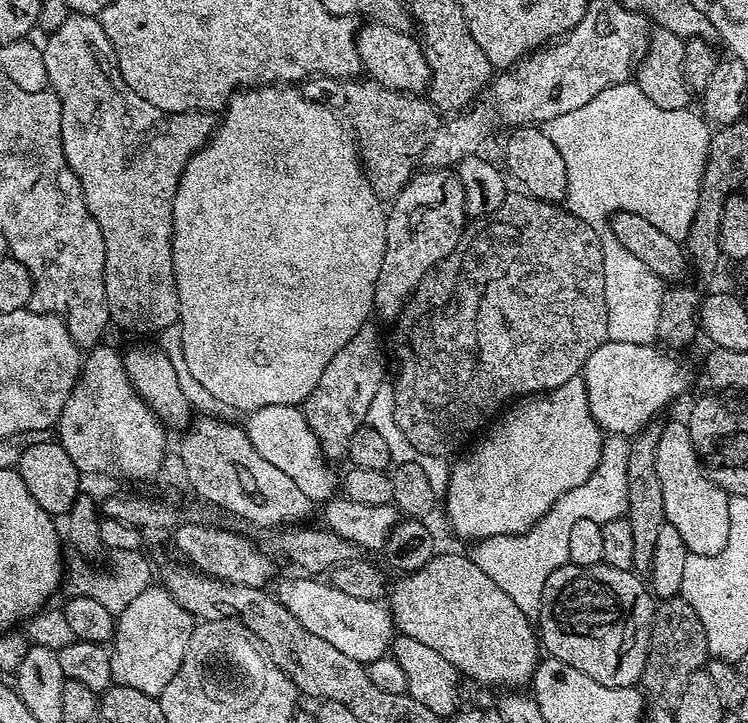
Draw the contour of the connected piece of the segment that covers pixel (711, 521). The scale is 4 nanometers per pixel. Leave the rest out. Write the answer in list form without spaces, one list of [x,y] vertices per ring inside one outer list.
[[[687,423],[664,424],[662,434],[658,438],[656,451],[656,465],[658,466],[658,482],[662,482],[662,506],[665,521],[682,534],[682,542],[686,542],[689,553],[694,556],[713,556],[726,546],[726,538],[730,538],[730,506],[729,493],[722,491],[704,472],[700,463],[700,456],[694,450],[690,430]]]

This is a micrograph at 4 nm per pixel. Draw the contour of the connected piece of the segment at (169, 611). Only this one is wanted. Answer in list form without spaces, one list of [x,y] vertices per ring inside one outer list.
[[[146,586],[129,605],[116,616],[116,635],[110,641],[110,674],[113,684],[130,686],[159,698],[170,678],[178,674],[186,646],[192,637],[194,617],[162,586]]]

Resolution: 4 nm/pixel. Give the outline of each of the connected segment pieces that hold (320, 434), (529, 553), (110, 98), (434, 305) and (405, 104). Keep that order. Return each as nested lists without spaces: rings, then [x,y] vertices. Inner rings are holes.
[[[372,326],[359,328],[354,338],[350,338],[346,346],[334,354],[334,358],[330,358],[330,366],[322,370],[318,386],[314,386],[302,405],[304,418],[318,438],[321,453],[329,461],[347,453],[350,438],[367,421],[374,393],[385,382],[384,360],[380,357],[380,336]]]
[[[564,507],[553,508],[533,528],[527,528],[519,536],[491,536],[486,542],[486,567],[491,580],[502,589],[502,594],[507,594],[514,606],[518,606],[518,610],[522,610],[522,614],[529,618],[540,615],[546,578],[550,578],[554,570],[568,563],[570,530],[574,527],[574,522],[578,522],[581,513],[577,509]]]
[[[69,14],[66,22],[58,26],[58,30],[47,33],[43,41],[42,51],[46,62],[46,74],[51,91],[56,93],[62,106],[62,146],[66,154],[66,162],[70,170],[78,178],[82,186],[82,194],[94,222],[98,222],[98,230],[102,230],[102,242],[106,242],[106,266],[104,267],[104,285],[106,286],[106,306],[112,304],[112,313],[120,324],[125,324],[125,333],[128,334],[159,334],[165,328],[173,327],[179,319],[177,306],[176,283],[174,282],[174,262],[172,261],[172,203],[176,187],[180,181],[182,170],[191,156],[203,144],[208,143],[214,131],[214,120],[207,112],[163,112],[158,106],[150,106],[146,98],[138,98],[130,86],[122,78],[116,65],[116,56],[110,47],[110,38],[106,38],[106,30],[102,30],[99,19],[94,16],[78,16]]]
[[[516,190],[513,196],[512,193],[505,195],[502,206],[498,206],[498,210],[494,210],[483,222],[477,224],[480,224],[477,228],[469,227],[457,248],[426,274],[396,317],[396,329],[392,332],[392,352],[396,355],[396,380],[394,379],[392,394],[394,422],[398,430],[406,434],[406,442],[410,442],[414,450],[441,458],[447,457],[447,452],[454,451],[471,432],[479,433],[497,415],[496,407],[499,406],[500,400],[511,401],[513,398],[549,392],[577,379],[581,375],[586,358],[590,358],[590,354],[608,339],[601,233],[593,225],[578,219],[573,212],[559,203],[536,200],[520,190]]]
[[[310,76],[299,85],[305,100],[318,100],[327,104],[341,120],[345,121],[356,141],[356,151],[360,153],[360,164],[364,167],[364,176],[370,182],[374,194],[382,202],[396,199],[418,168],[418,161],[423,157],[426,146],[434,138],[442,123],[437,105],[420,94],[399,92],[382,86],[371,78],[349,78],[339,80],[333,76]]]

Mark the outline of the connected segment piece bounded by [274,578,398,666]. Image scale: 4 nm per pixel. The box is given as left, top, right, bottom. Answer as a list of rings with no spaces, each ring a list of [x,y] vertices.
[[[291,578],[284,580],[274,589],[274,595],[310,634],[318,634],[330,646],[335,646],[341,654],[354,658],[354,662],[370,665],[376,659],[389,655],[394,637],[398,629],[392,619],[391,611],[383,608],[380,600],[366,598],[350,598],[350,594],[342,594],[331,582],[320,578]]]

